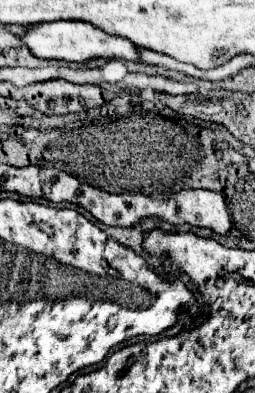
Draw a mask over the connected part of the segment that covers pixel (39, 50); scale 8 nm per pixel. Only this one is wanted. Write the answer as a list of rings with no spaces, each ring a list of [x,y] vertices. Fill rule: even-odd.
[[[60,20],[60,22],[30,26],[30,30],[22,36],[22,42],[38,58],[56,58],[66,62],[84,62],[90,58],[122,58],[122,60],[140,62],[140,48],[136,44],[130,44],[122,36],[106,34],[98,28],[92,28],[92,24],[78,22],[78,20],[68,20],[68,22]]]

